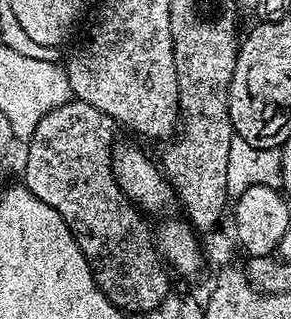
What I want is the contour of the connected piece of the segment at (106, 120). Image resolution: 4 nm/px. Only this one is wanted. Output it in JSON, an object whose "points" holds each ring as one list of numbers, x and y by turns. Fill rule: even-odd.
{"points":[[70,100,43,115,39,124,35,124,35,132,27,140,26,146,29,147,25,150,23,185,39,200,43,200,43,204,59,212,59,216,69,225,69,231,74,237,79,234,93,234,93,238,105,238,105,234,146,235,151,232,151,226,145,223,146,215,130,202,115,180,113,174,115,129,117,124,113,118,99,112,99,108,91,108,91,104,86,102],[45,138,57,138,57,194,49,194,49,190,53,190,53,186,49,186,49,170,53,170,53,166,45,166,45,162,53,162,53,150,45,146]]}

